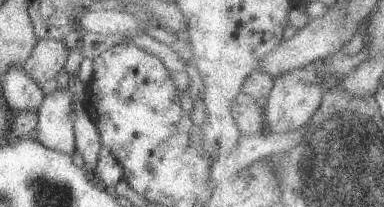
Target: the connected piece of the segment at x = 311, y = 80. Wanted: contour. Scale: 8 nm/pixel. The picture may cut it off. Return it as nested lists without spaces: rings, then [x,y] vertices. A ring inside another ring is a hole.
[[[309,66],[292,70],[292,72],[278,76],[276,79],[274,90],[270,94],[270,104],[266,110],[268,132],[288,134],[288,132],[304,128],[306,124],[311,122],[319,108],[323,106],[326,92],[328,92],[326,78]]]

